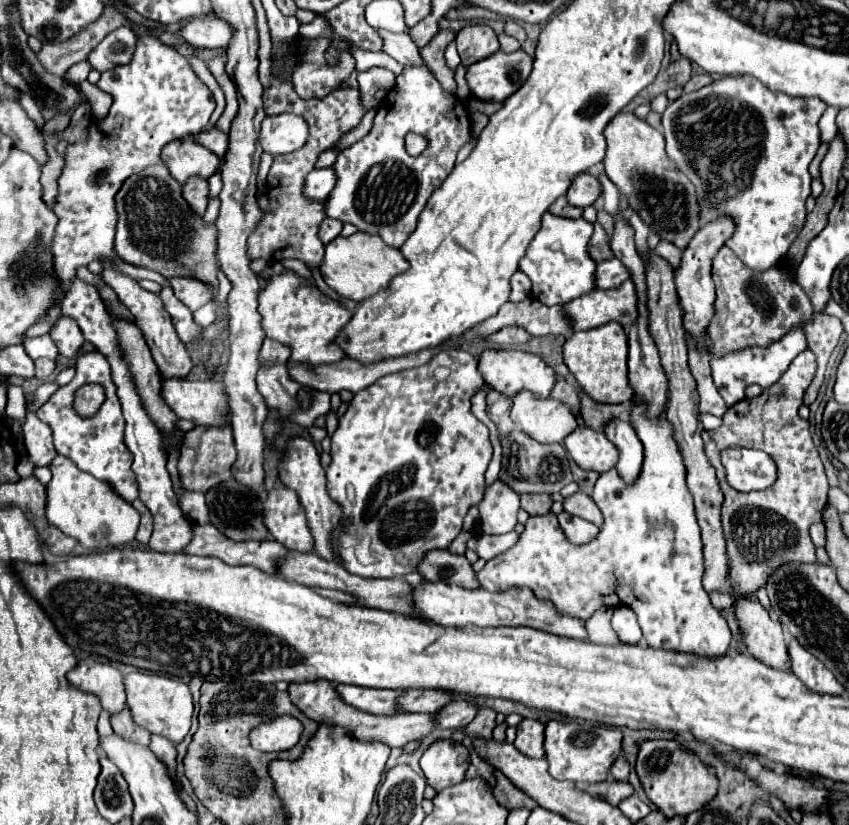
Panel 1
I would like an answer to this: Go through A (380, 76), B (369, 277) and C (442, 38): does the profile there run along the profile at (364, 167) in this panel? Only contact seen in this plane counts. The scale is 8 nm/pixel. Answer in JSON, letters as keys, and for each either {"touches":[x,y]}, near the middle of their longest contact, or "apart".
{"A":{"touches":[395,83]},"B":{"touches":[379,237]},"C":{"touches":[437,80]}}

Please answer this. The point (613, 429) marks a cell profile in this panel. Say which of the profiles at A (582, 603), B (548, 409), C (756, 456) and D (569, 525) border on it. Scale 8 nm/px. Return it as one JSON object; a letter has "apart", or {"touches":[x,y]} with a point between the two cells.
{"A":{"touches":[643,455]},"B":"apart","C":"apart","D":"apart"}

